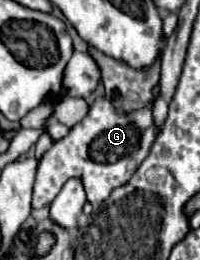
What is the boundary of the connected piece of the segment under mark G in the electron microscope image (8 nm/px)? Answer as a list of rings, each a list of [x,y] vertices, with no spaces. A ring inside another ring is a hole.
[[[97,98],[89,114],[77,126],[73,126],[65,138],[57,140],[39,160],[33,186],[33,208],[49,206],[69,178],[81,180],[91,206],[105,202],[115,188],[131,180],[135,170],[147,158],[155,136],[157,130],[151,120],[151,106],[127,116],[117,116],[105,98]]]

